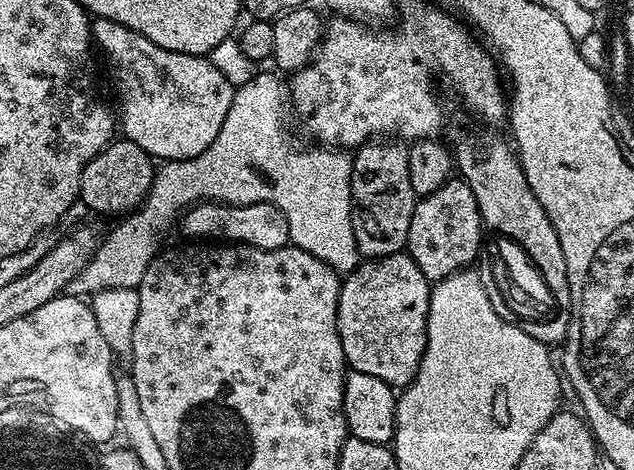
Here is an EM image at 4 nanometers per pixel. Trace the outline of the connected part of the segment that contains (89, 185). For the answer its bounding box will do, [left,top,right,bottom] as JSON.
[79,138,154,217]

